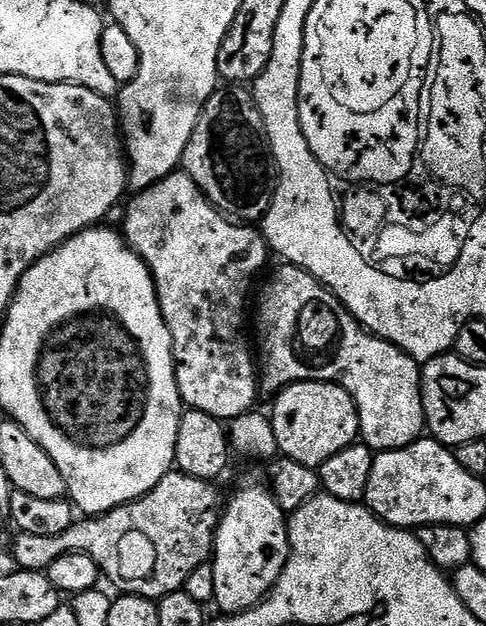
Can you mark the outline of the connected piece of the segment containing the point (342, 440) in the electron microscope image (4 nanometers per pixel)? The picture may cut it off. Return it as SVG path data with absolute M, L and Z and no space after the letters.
M291 383L281 391L275 392L270 410L274 441L277 452L298 465L319 467L334 453L342 453L351 443L357 442L360 435L360 415L356 411L356 402L337 383Z

